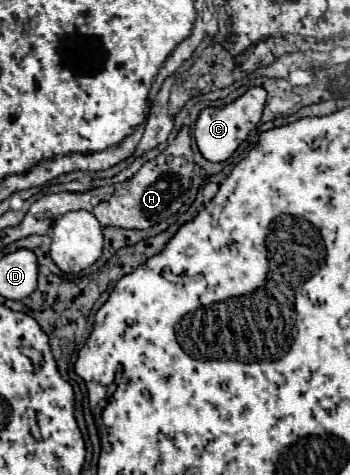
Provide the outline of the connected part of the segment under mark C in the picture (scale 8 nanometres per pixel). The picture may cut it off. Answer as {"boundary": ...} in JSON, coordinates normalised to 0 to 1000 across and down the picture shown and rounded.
{"boundary":[[[714,183],[691,204],[651,217],[646,225],[589,225],[583,234],[571,234],[571,246],[554,267],[554,293],[577,331],[606,343],[646,339],[709,288],[709,280],[737,263],[754,217],[760,217],[760,192],[749,183]]]}

